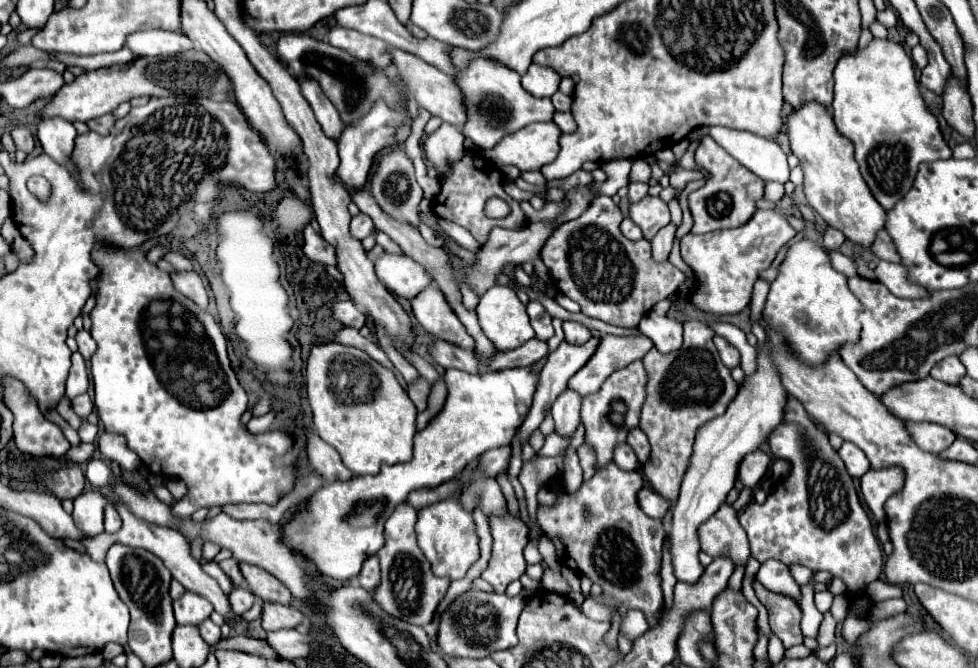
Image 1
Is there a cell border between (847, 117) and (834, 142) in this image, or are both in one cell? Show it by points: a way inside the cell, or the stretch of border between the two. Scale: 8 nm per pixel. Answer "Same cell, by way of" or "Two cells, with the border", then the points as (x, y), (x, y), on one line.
Two cells, with the border (831, 108), (831, 113), (833, 113), (833, 119), (838, 130), (841, 130), (841, 133), (844, 133), (844, 136), (847, 136), (854, 145), (856, 160)

